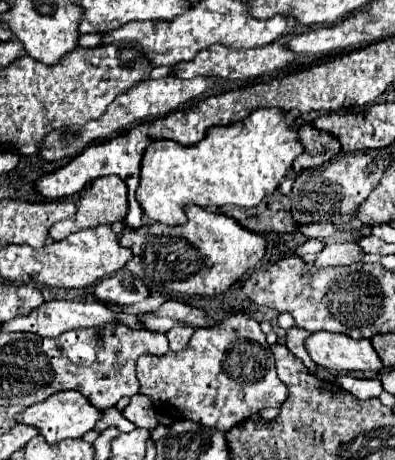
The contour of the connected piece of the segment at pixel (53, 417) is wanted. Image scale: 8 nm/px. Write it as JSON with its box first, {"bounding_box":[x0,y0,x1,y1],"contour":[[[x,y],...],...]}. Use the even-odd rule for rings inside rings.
{"bounding_box":[16,390,102,444],"contour":[[[66,390],[66,392],[56,392],[48,400],[34,404],[26,408],[22,414],[16,416],[18,422],[22,424],[32,424],[40,430],[40,434],[48,440],[48,444],[58,444],[60,440],[66,438],[80,438],[88,430],[94,428],[94,424],[102,418],[102,410],[96,408],[82,392],[78,390]]]}

